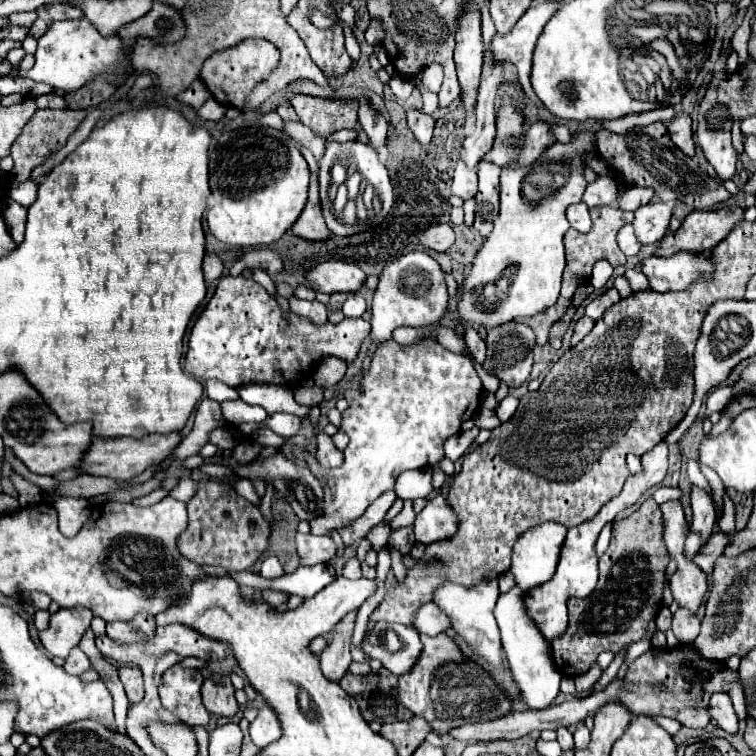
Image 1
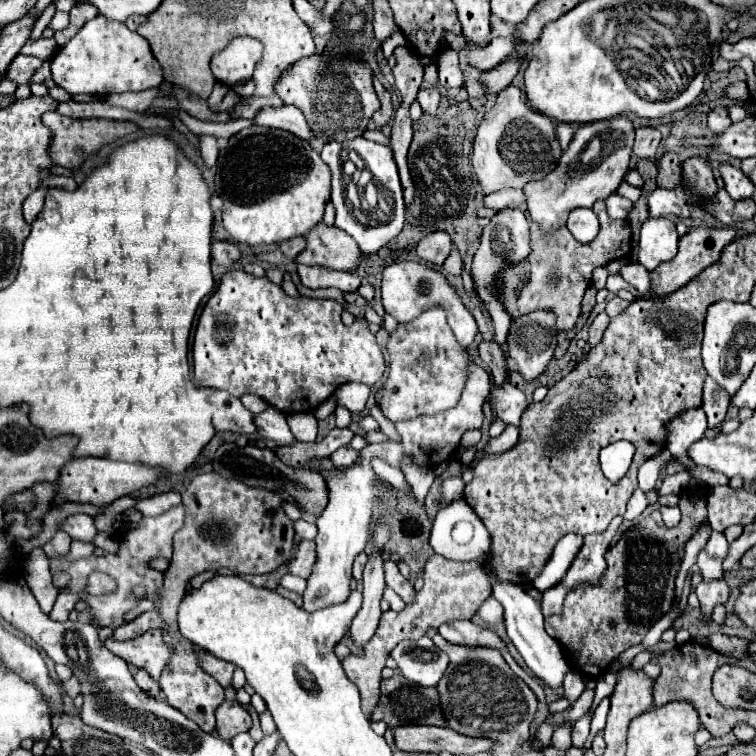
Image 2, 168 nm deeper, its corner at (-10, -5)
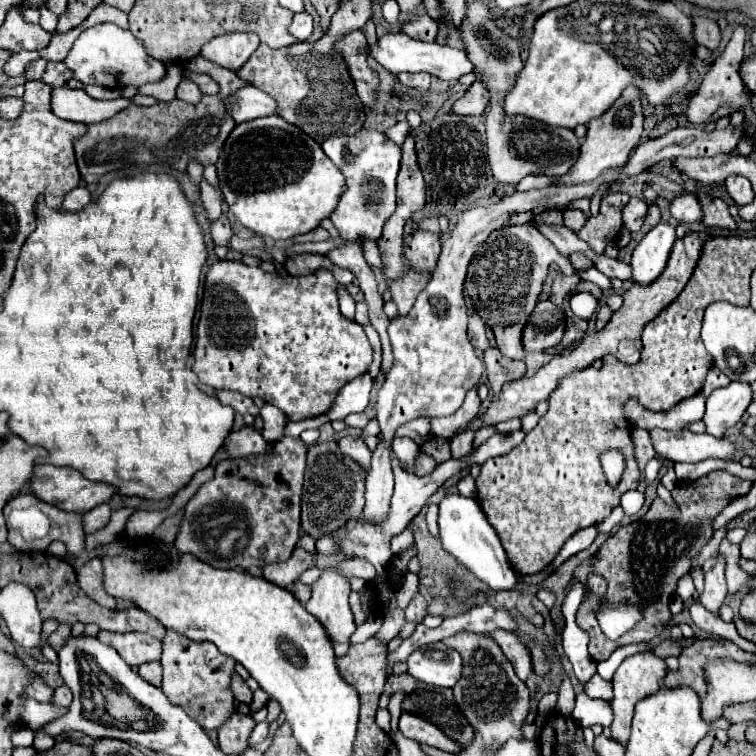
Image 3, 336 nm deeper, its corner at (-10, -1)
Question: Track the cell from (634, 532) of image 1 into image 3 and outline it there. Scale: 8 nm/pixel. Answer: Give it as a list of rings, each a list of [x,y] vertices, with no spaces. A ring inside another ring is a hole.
[[[714,470],[708,476],[702,476],[694,482],[678,482],[672,490],[672,500],[676,502],[678,510],[672,510],[664,500],[656,498],[650,510],[640,520],[628,526],[620,526],[614,536],[608,536],[608,540],[600,546],[596,556],[584,560],[576,568],[574,576],[580,582],[586,582],[586,576],[592,572],[602,574],[608,582],[606,596],[596,596],[590,590],[586,590],[586,598],[576,614],[576,624],[590,634],[590,656],[596,662],[608,660],[610,654],[620,646],[650,642],[668,626],[672,618],[668,602],[670,596],[676,592],[676,582],[690,572],[692,558],[698,556],[702,546],[712,540],[712,522],[720,514],[720,510],[724,510],[734,498],[746,496],[752,484],[754,480],[742,480],[726,470]],[[600,600],[642,604],[644,620],[636,624],[634,630],[626,632],[620,640],[612,642],[602,634],[598,620],[594,616]]]

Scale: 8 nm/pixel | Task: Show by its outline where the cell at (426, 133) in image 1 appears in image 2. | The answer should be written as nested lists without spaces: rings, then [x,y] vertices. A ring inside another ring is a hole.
[[[420,88],[418,102],[420,102],[424,114],[436,118],[436,110],[438,110],[438,104],[440,104],[440,94],[438,94],[436,88]]]

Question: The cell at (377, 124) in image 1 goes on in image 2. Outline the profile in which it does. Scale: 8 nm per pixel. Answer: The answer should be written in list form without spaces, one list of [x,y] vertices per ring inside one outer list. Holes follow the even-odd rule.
[[[374,78],[374,88],[376,88],[376,94],[378,94],[380,102],[382,102],[382,108],[372,116],[372,120],[374,120],[378,126],[386,126],[386,124],[388,124],[388,120],[392,118],[392,114],[394,114],[392,100],[390,100],[390,94],[384,90],[384,86],[380,84],[380,80],[378,80],[378,78]]]

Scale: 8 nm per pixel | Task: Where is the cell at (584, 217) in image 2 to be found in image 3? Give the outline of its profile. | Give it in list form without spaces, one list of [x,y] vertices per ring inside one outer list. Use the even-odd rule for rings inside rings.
[[[566,210],[564,212],[564,224],[572,230],[580,230],[584,226],[584,214],[580,210]]]

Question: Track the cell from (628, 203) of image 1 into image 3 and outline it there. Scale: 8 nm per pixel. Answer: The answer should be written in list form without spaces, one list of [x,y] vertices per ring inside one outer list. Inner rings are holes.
[[[680,194],[676,200],[670,202],[670,214],[674,220],[682,224],[692,224],[702,220],[702,206],[694,194]]]

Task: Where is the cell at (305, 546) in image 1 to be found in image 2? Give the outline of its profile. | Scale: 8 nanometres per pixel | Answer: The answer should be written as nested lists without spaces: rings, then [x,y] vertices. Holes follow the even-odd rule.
[[[302,540],[298,544],[296,560],[290,562],[288,572],[296,574],[296,576],[302,576],[302,578],[308,578],[314,564],[316,564],[316,544],[314,544],[314,540]]]

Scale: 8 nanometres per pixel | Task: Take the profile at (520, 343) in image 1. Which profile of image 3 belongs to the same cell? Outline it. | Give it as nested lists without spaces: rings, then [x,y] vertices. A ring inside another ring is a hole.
[[[550,300],[536,304],[526,328],[524,328],[524,348],[530,352],[540,352],[556,346],[562,340],[566,328],[566,314]]]

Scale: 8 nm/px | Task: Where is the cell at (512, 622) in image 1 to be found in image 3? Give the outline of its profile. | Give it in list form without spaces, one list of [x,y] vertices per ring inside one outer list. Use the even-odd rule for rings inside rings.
[[[446,494],[440,502],[440,542],[442,546],[472,574],[476,574],[482,582],[490,586],[490,590],[512,590],[516,584],[516,574],[508,562],[508,556],[496,536],[492,524],[484,518],[480,504],[474,498],[466,498],[462,494]]]

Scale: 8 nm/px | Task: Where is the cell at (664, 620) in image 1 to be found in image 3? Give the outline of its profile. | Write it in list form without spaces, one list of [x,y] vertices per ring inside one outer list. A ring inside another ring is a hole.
[[[634,644],[634,646],[626,646],[626,648],[616,650],[616,652],[610,656],[610,660],[598,664],[598,674],[600,674],[604,680],[610,682],[612,676],[614,676],[614,672],[616,672],[616,668],[620,666],[620,662],[622,662],[624,658],[628,658],[628,656],[632,656],[632,654],[638,654],[638,652],[644,652],[644,650],[650,650],[648,644]]]

